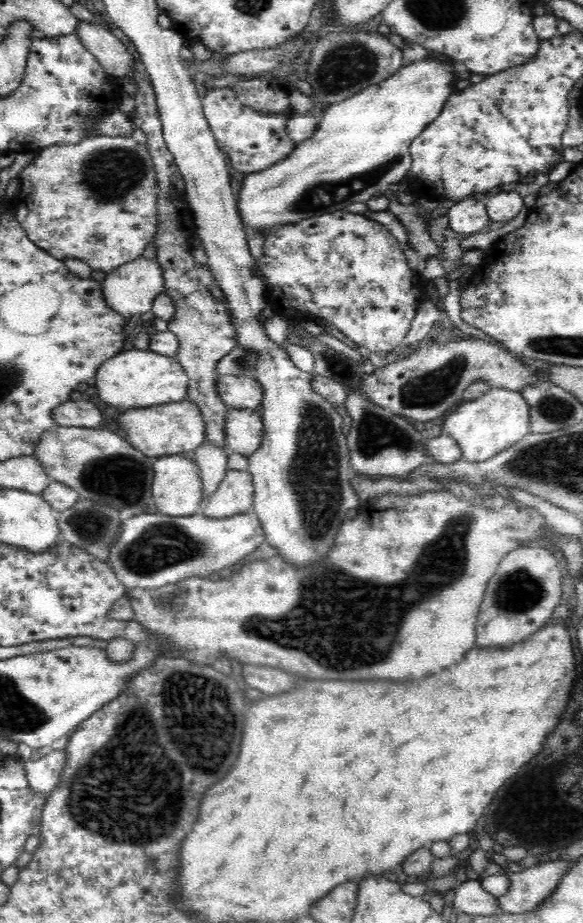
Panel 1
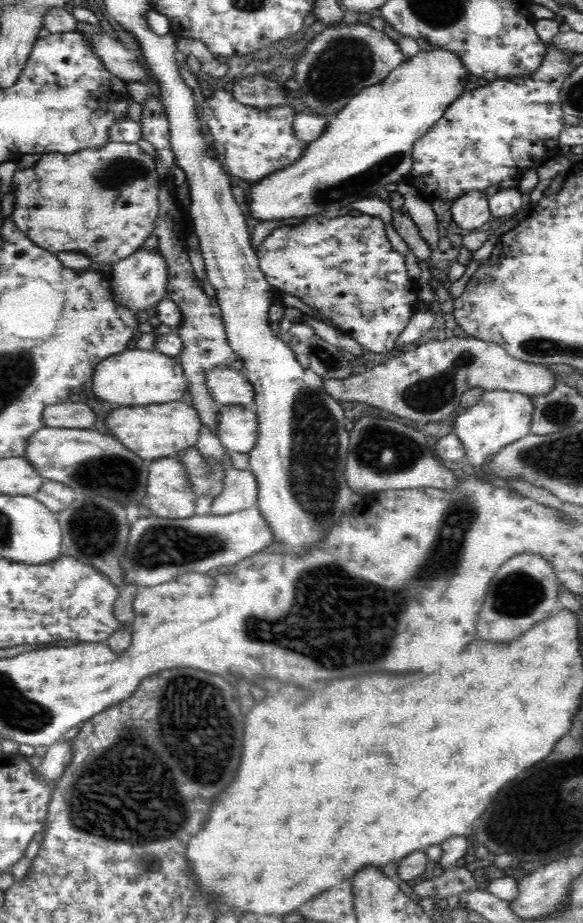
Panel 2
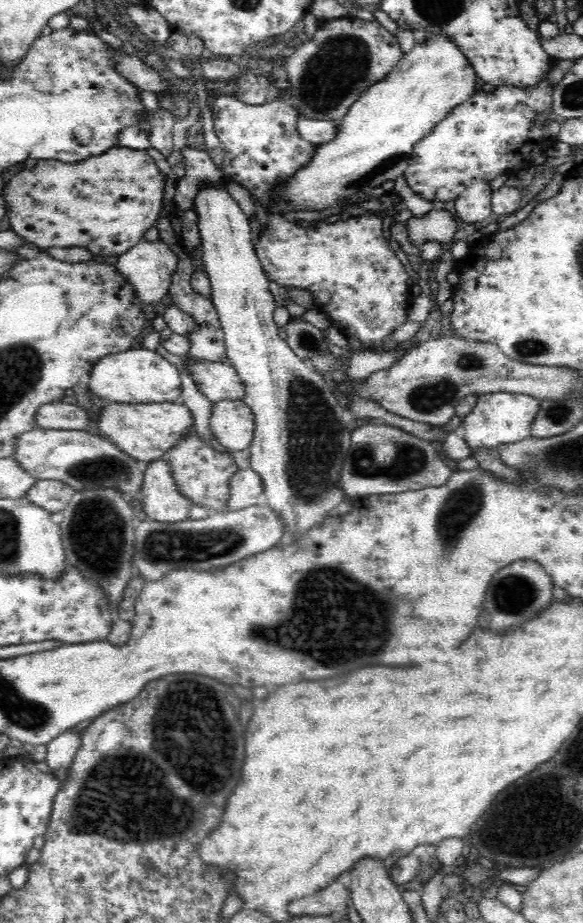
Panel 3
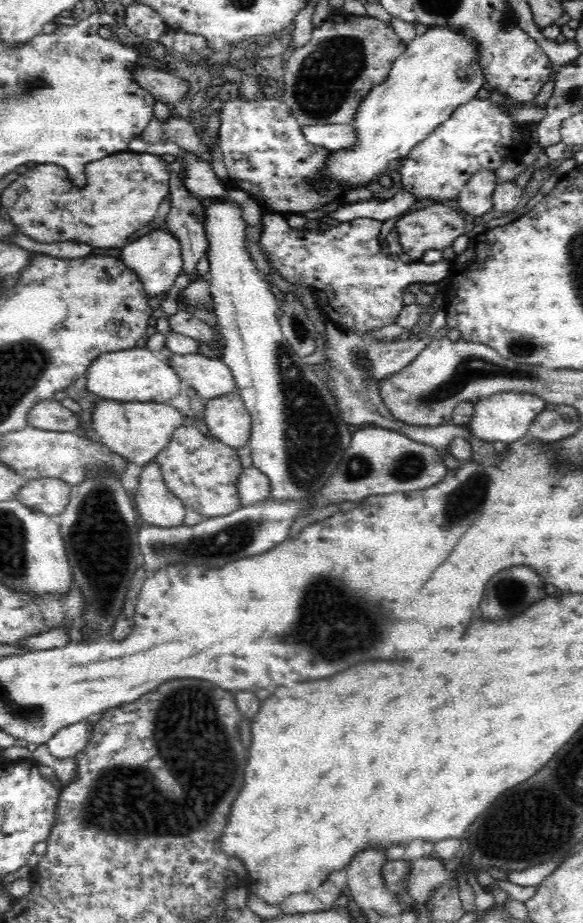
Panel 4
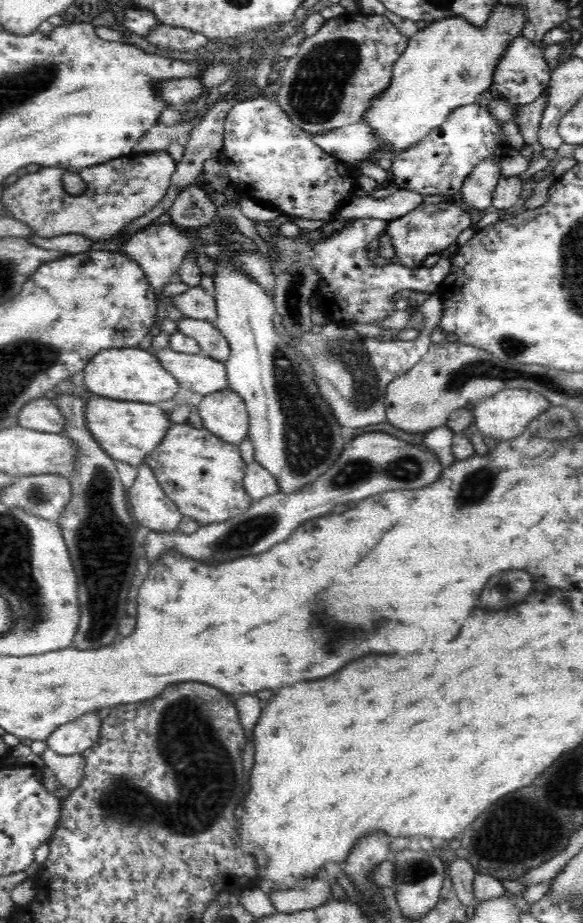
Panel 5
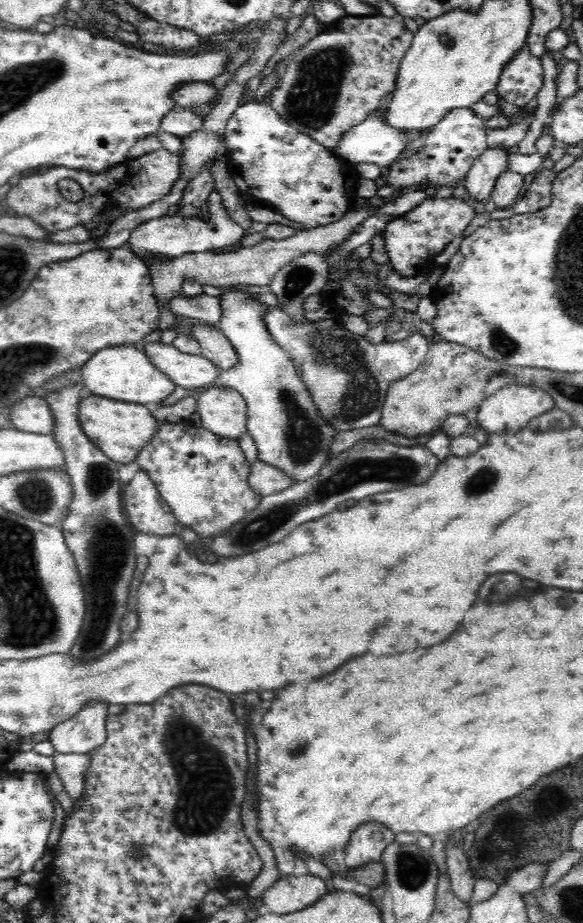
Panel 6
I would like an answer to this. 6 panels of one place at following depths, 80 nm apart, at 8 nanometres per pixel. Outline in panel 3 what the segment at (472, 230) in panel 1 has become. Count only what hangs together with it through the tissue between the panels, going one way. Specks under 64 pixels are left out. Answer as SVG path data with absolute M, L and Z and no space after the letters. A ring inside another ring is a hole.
M473 183L459 198L456 198L456 216L466 224L480 224L492 214L491 198L493 194L491 183Z

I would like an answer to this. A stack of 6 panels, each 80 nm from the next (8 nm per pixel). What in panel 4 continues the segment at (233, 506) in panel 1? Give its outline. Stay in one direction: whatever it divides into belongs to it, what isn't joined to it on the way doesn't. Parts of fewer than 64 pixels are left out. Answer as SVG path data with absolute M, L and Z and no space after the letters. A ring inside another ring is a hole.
M255 466L242 471L236 486L242 507L268 499L271 489L270 479Z

